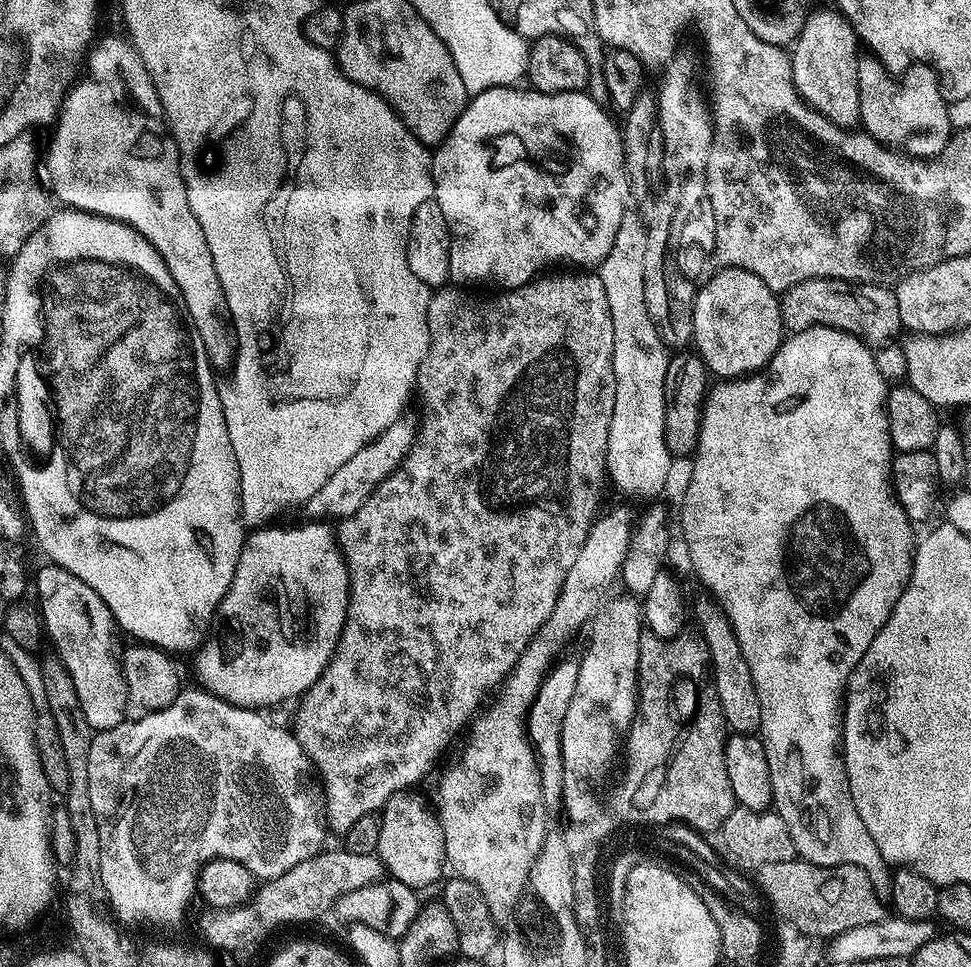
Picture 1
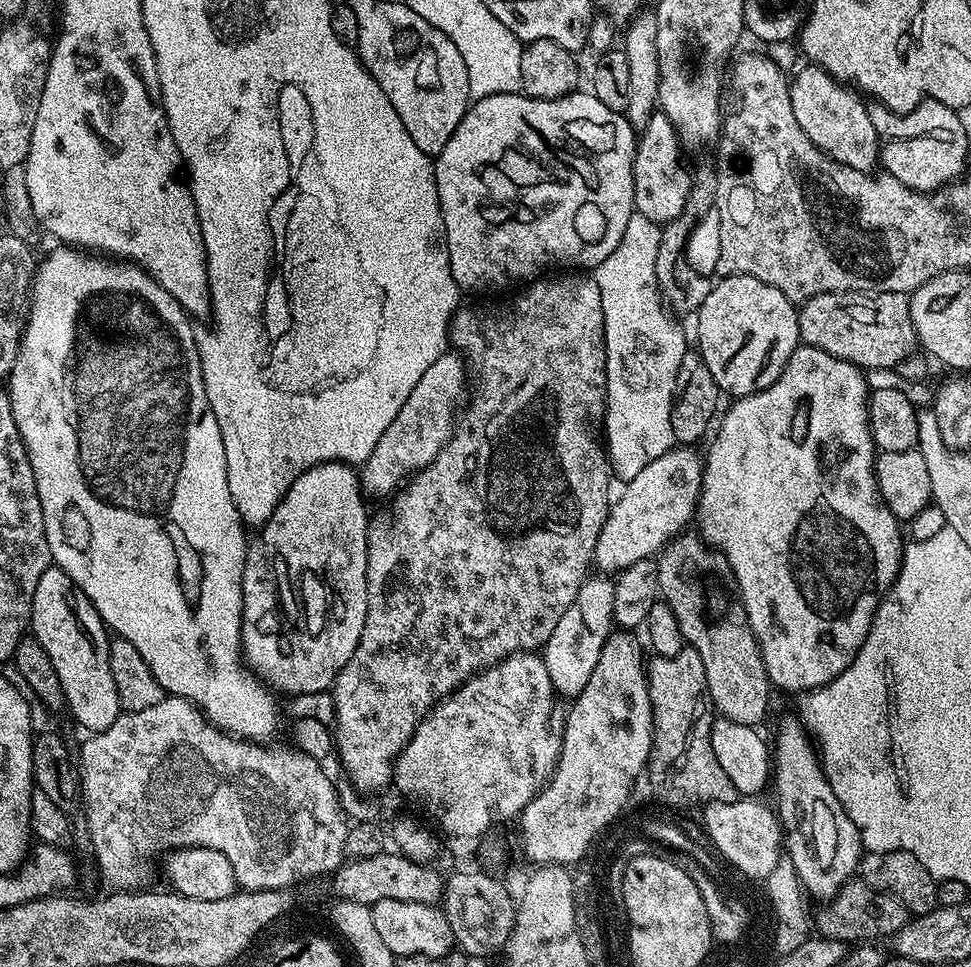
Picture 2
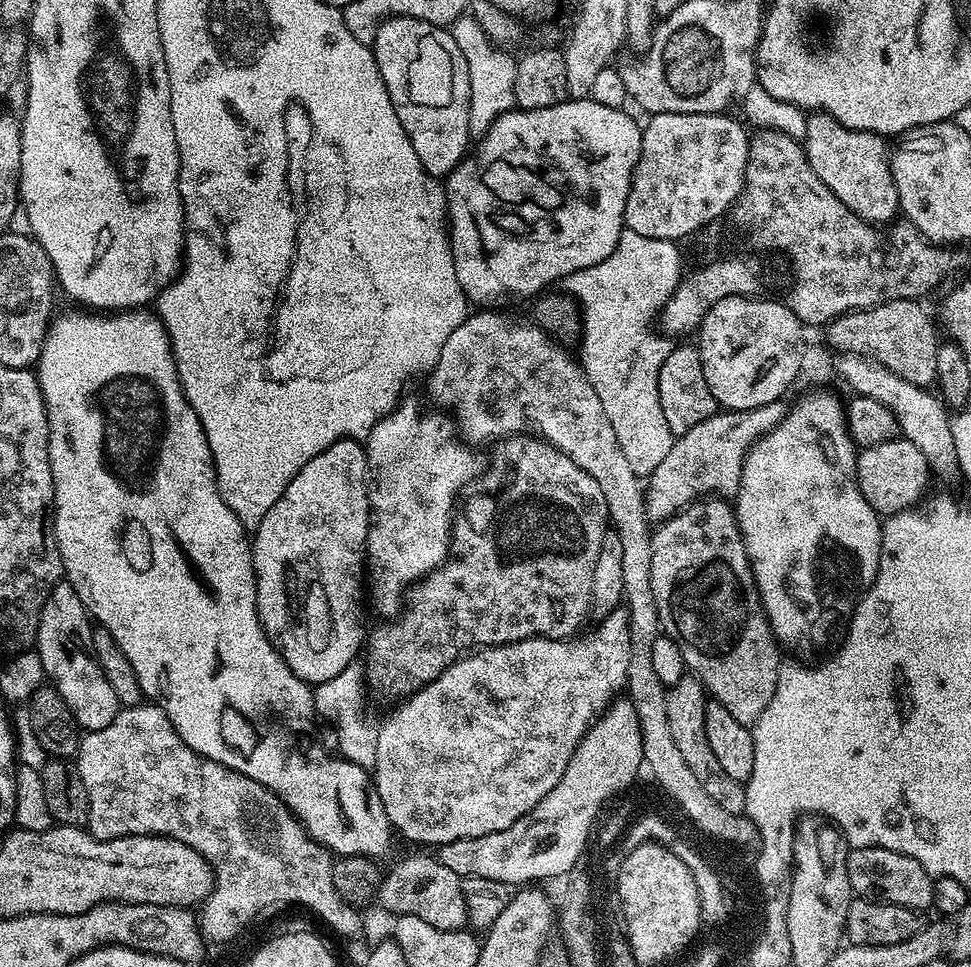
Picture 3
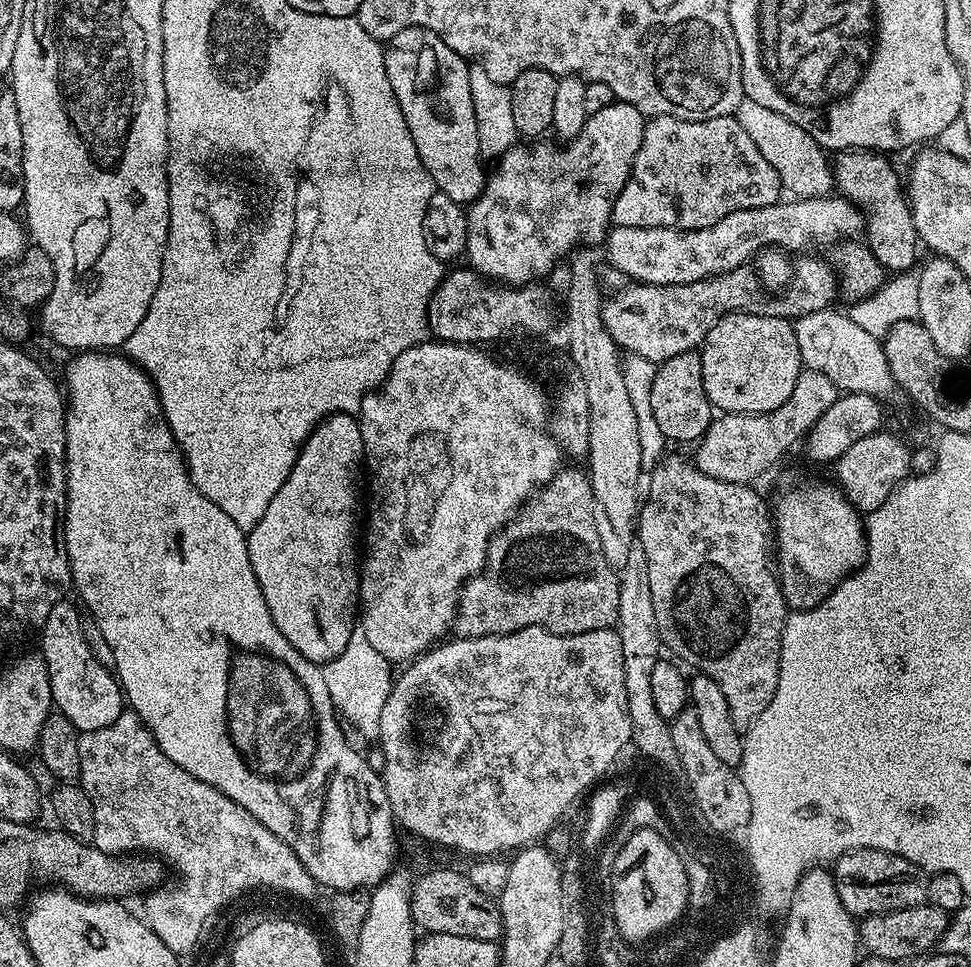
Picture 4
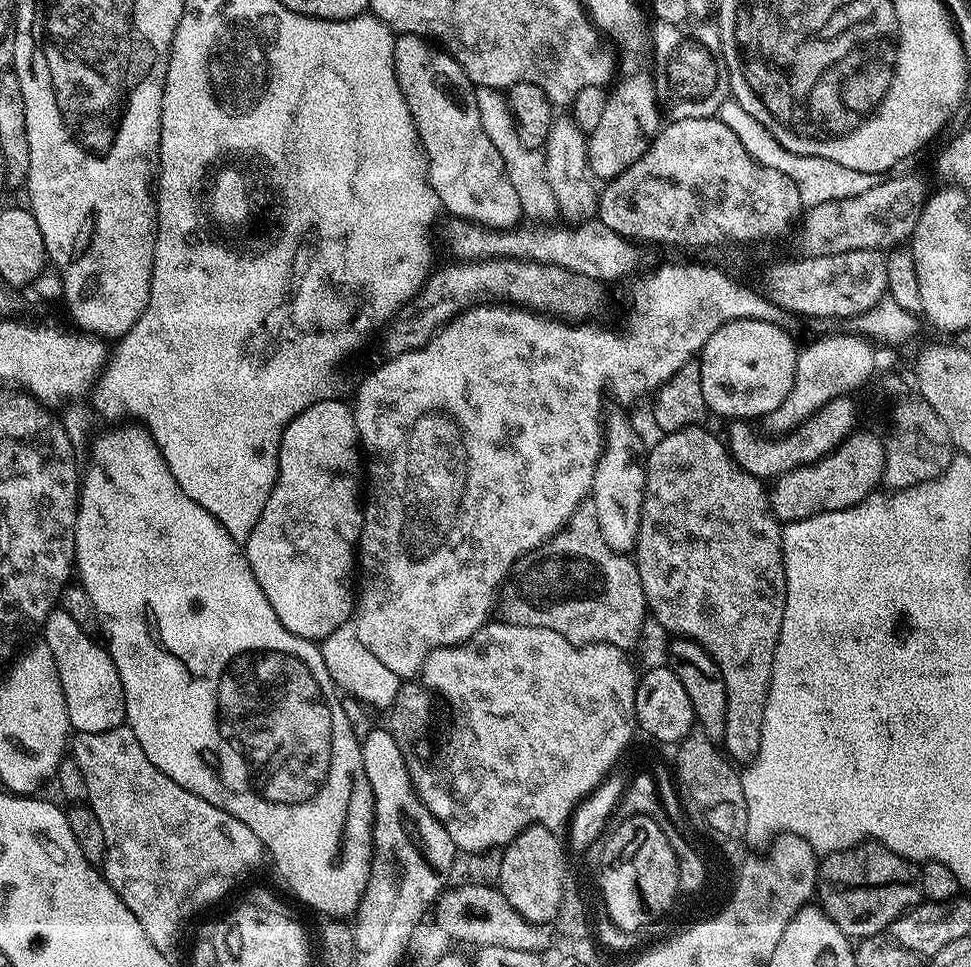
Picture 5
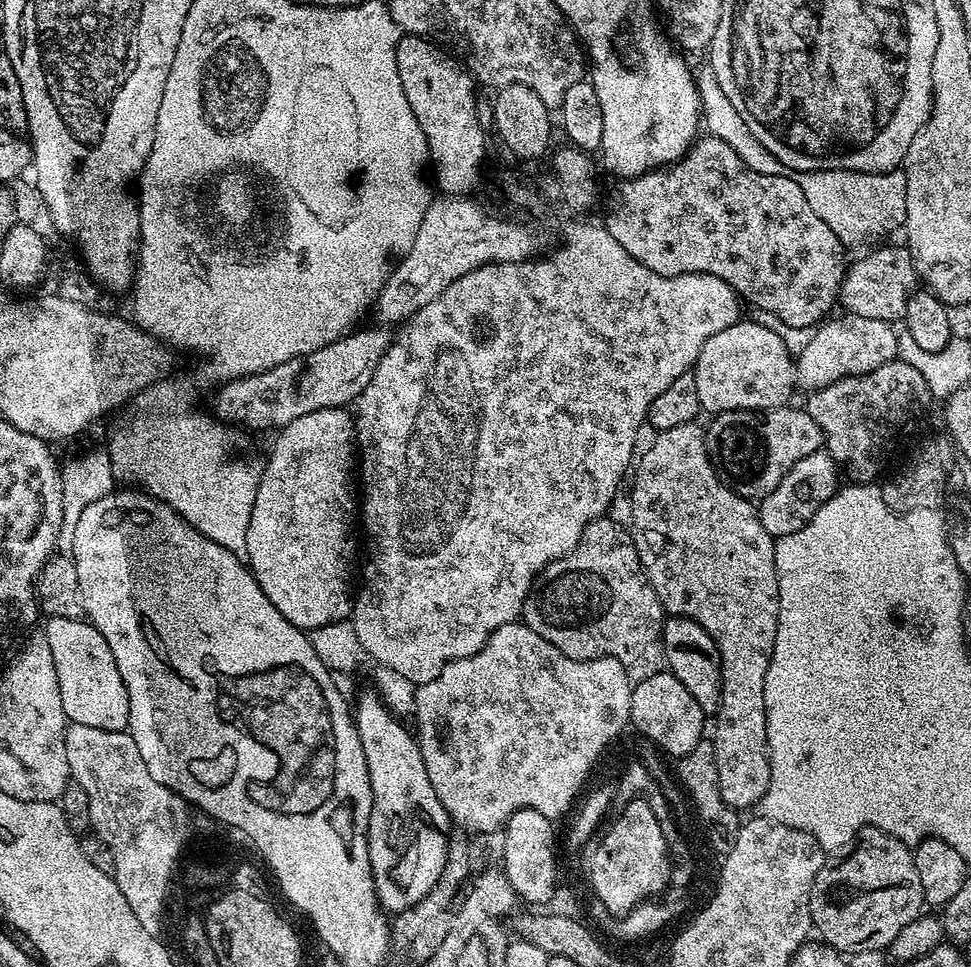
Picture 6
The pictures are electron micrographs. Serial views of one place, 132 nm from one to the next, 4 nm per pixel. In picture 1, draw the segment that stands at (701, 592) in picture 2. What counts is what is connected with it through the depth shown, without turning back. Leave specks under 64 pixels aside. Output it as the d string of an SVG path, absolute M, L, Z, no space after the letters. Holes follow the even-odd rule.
M708 602L701 610L698 632L708 647L710 680L716 685L716 696L722 702L728 728L736 734L755 733L760 727L760 703L754 690L754 678L750 678L750 666L746 666L746 658L742 658L742 646L738 646L738 638L719 604Z

